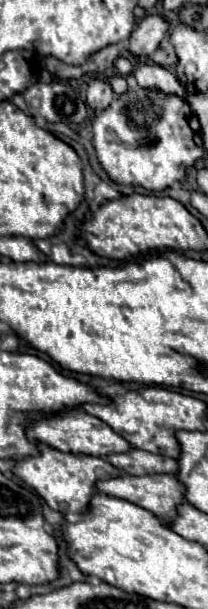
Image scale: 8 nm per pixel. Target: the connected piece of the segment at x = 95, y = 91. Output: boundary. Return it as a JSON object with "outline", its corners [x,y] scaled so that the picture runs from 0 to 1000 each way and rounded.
{"outline":[[[428,131],[418,138],[418,171],[447,181],[505,181],[543,164],[543,148],[505,131]]]}

